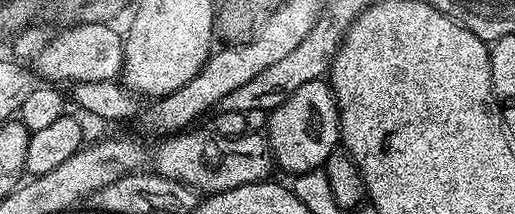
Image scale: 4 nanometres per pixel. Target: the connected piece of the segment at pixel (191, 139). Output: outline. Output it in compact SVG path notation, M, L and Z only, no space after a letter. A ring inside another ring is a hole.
M212 130L196 131L178 132L157 143L160 145L154 148L154 170L159 176L188 184L201 194L211 194L259 184L273 175L272 147L268 145L267 135L260 133L259 136L255 130L243 136L217 136Z

